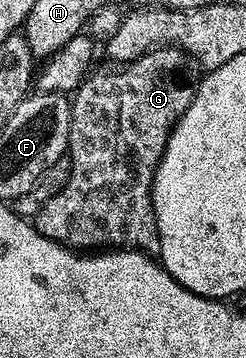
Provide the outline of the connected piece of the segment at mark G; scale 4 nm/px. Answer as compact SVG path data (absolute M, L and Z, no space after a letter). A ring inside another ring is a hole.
M158 47L120 67L90 72L71 97L69 176L37 212L37 230L78 251L106 247L160 254L159 223L153 206L155 171L177 120L191 107L199 66L184 49Z

